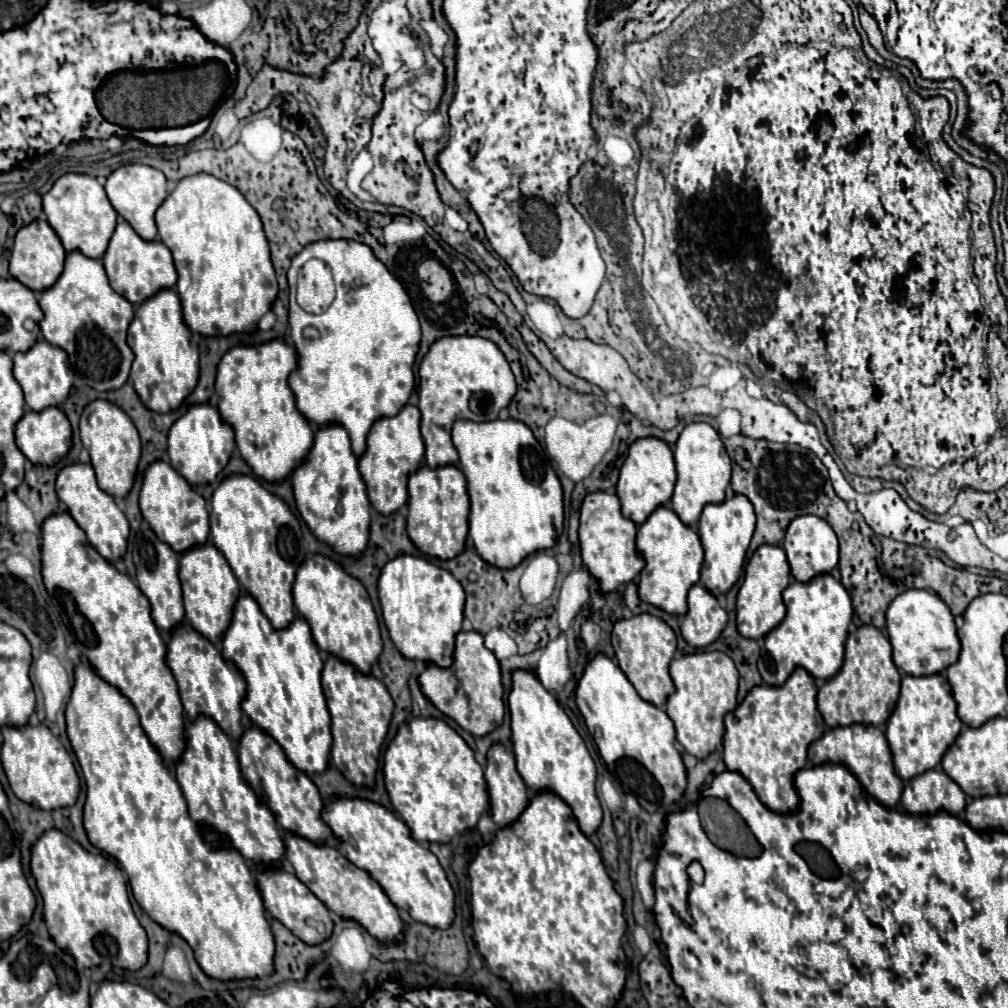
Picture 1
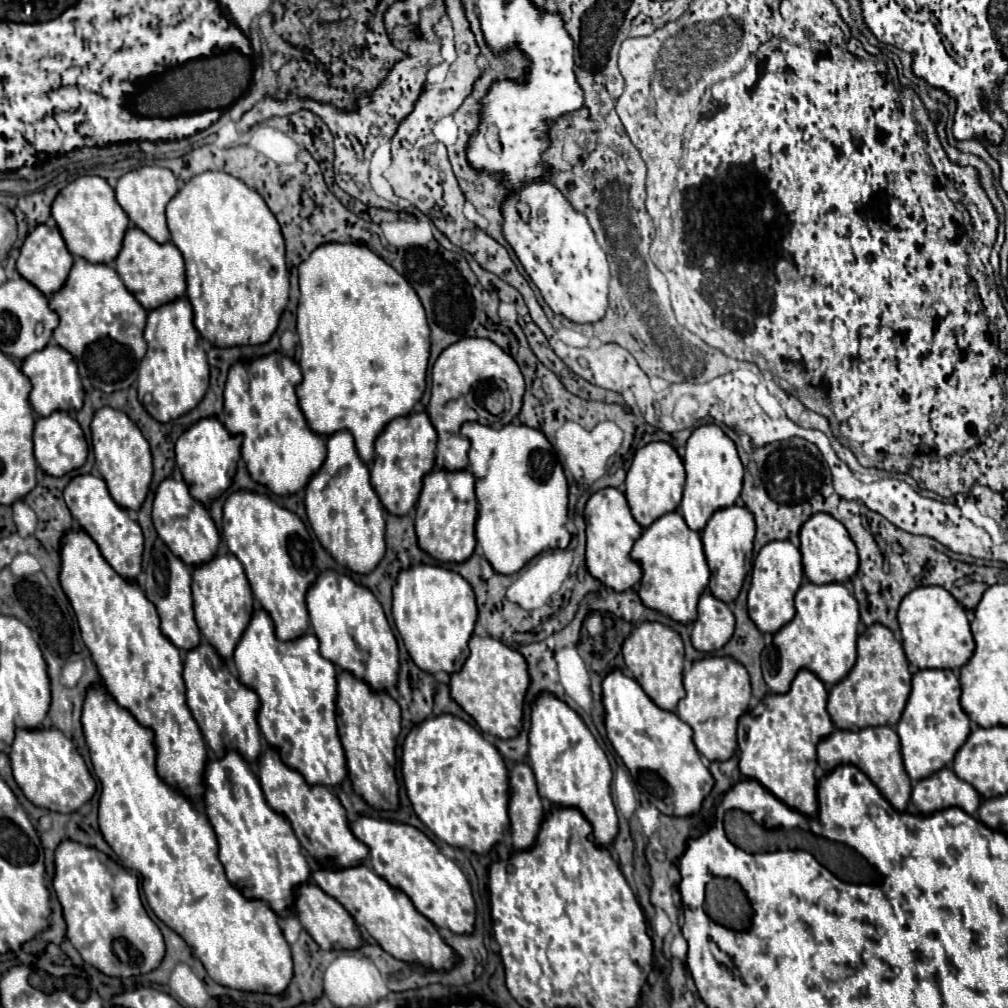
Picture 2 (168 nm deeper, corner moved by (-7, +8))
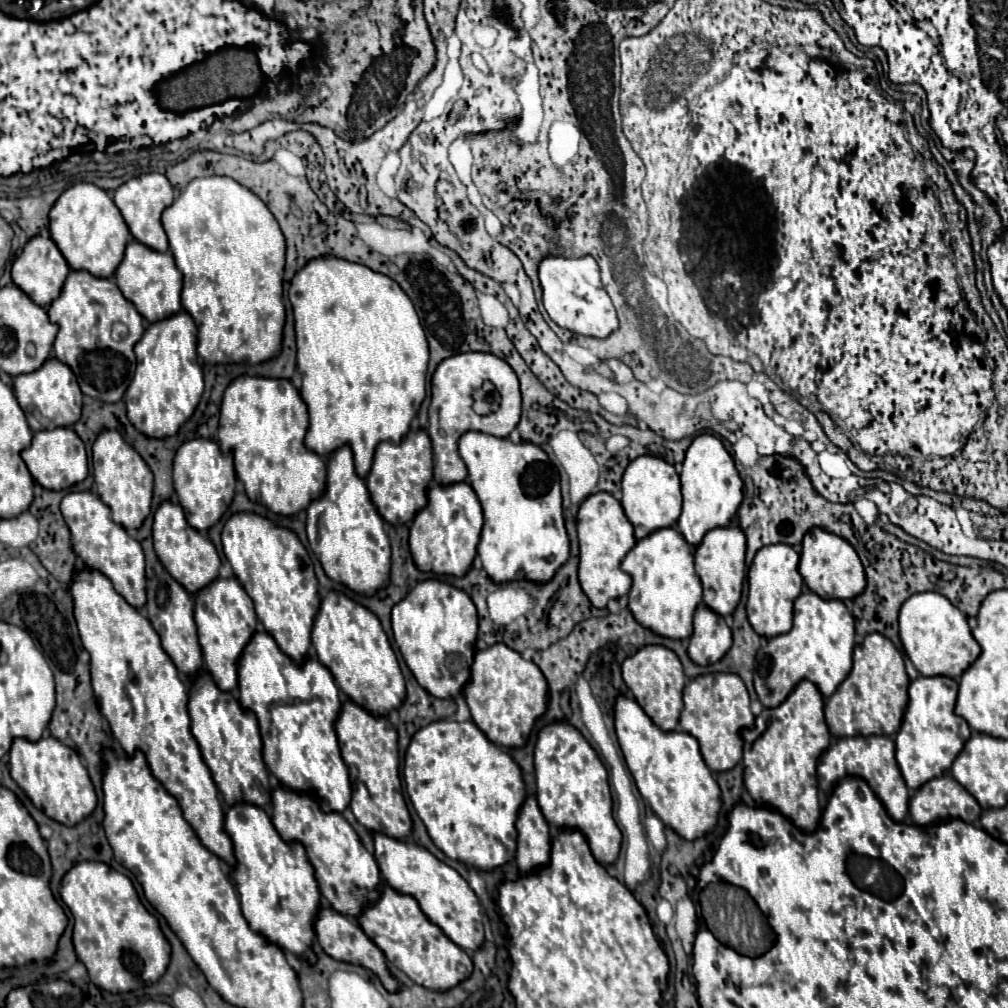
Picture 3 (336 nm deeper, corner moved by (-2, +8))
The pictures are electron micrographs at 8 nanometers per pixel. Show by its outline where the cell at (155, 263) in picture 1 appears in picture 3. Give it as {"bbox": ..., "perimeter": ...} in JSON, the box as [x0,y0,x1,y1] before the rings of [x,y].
{"bbox":[114,240,182,324],"perimeter":[[[134,240],[126,246],[124,260],[120,262],[114,278],[122,296],[126,296],[126,300],[130,300],[138,308],[140,316],[150,324],[154,320],[162,320],[162,316],[174,316],[174,312],[182,310],[182,272],[178,272],[170,252],[156,252]]]}

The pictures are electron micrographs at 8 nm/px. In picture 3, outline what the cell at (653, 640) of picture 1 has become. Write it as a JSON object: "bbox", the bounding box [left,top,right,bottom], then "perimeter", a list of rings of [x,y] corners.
{"bbox":[622,646,686,732],"perimeter":[[[644,646],[634,656],[626,658],[622,664],[622,676],[634,700],[640,708],[650,716],[650,720],[664,732],[674,732],[678,728],[678,718],[684,708],[682,690],[686,684],[686,676],[678,656],[664,646]]]}

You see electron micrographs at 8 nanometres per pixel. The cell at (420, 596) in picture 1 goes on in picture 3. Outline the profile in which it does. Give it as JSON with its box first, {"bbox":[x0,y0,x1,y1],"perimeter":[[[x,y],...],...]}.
{"bbox":[392,580,478,698],"perimeter":[[[426,580],[416,584],[408,596],[392,608],[392,630],[394,642],[400,648],[408,668],[412,670],[418,684],[436,698],[456,698],[462,694],[464,686],[470,680],[470,666],[476,654],[476,636],[478,636],[478,616],[474,602],[466,592],[452,588],[450,584],[438,580]]]}

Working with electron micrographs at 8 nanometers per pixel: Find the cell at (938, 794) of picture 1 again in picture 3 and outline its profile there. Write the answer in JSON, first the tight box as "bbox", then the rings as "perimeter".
{"bbox":[910,776,982,824],"perimeter":[[[940,776],[916,790],[910,800],[910,816],[914,824],[938,824],[938,820],[978,820],[982,808],[952,776]]]}

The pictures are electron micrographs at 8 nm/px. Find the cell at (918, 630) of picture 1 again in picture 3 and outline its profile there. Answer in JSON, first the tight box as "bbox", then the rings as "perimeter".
{"bbox":[900,592,982,678],"perimeter":[[[918,592],[902,604],[900,640],[922,676],[958,678],[978,658],[978,652],[982,652],[970,632],[966,616],[938,592]]]}

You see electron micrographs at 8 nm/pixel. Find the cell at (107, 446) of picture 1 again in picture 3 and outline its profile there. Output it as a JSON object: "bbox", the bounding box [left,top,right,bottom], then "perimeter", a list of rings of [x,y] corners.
{"bbox":[92,430,152,530],"perimeter":[[[102,430],[92,446],[92,464],[98,496],[110,508],[112,520],[126,530],[138,530],[152,506],[152,472],[146,462],[118,432]]]}

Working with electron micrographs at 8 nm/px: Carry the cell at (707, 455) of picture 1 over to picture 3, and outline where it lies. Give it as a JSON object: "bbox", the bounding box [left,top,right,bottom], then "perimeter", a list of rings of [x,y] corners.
{"bbox":[676,434,744,546],"perimeter":[[[700,434],[694,438],[684,458],[680,484],[682,484],[684,504],[682,504],[682,514],[676,522],[676,530],[684,536],[684,540],[690,546],[698,546],[702,542],[702,536],[710,528],[728,526],[736,516],[738,506],[742,504],[744,498],[742,480],[738,476],[734,460],[726,452],[720,438],[716,438],[714,434]]]}

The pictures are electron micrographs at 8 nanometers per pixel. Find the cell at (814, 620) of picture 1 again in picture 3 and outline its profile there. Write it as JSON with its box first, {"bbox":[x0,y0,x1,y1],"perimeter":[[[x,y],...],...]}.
{"bbox":[754,592,854,708],"perimeter":[[[804,592],[794,602],[794,626],[790,632],[768,640],[766,648],[756,654],[754,688],[764,708],[776,708],[796,688],[798,682],[810,680],[824,698],[832,696],[852,670],[854,618],[842,600],[822,600],[814,592]]]}

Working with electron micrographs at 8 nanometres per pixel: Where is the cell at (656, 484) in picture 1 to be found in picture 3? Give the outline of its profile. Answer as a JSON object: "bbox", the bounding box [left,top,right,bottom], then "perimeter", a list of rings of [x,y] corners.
{"bbox":[622,456,682,540],"perimeter":[[[640,456],[636,458],[624,472],[622,478],[622,508],[626,518],[634,528],[636,540],[646,538],[650,532],[658,528],[672,528],[680,516],[682,494],[680,494],[680,478],[672,464],[656,456]]]}

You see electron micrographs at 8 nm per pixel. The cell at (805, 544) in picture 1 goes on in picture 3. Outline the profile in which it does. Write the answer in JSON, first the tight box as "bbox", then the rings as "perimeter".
{"bbox":[800,528,866,600],"perimeter":[[[812,528],[802,542],[802,556],[800,556],[800,574],[806,586],[822,596],[824,600],[850,600],[864,592],[866,588],[866,572],[856,554],[856,550],[840,536],[830,534],[822,528]]]}

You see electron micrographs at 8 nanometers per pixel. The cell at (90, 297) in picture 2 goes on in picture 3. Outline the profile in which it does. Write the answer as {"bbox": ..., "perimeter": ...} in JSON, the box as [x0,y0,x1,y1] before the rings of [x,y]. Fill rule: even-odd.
{"bbox":[48,270,144,402],"perimeter":[[[72,270],[64,282],[62,294],[48,306],[48,316],[60,326],[54,342],[54,356],[62,364],[70,366],[82,392],[100,402],[122,400],[136,368],[134,344],[144,332],[144,320],[134,304],[120,294],[112,280]],[[116,322],[122,322],[128,328],[128,334],[120,340],[112,338],[112,326]]]}

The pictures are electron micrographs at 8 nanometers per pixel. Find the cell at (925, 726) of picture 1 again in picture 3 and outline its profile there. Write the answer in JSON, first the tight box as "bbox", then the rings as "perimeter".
{"bbox":[896,676,970,790],"perimeter":[[[920,676],[910,684],[910,700],[908,708],[900,726],[900,732],[896,734],[896,760],[900,766],[900,772],[904,776],[904,782],[908,788],[918,790],[926,780],[932,780],[934,776],[942,776],[950,770],[950,764],[954,762],[954,756],[964,748],[966,740],[970,738],[970,726],[964,718],[954,714],[956,694],[958,694],[958,682],[944,676]]]}

